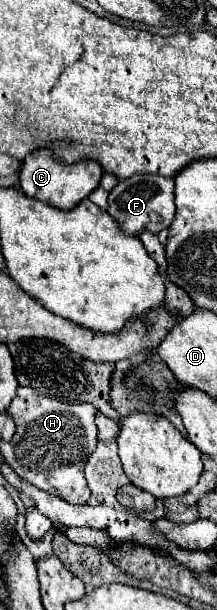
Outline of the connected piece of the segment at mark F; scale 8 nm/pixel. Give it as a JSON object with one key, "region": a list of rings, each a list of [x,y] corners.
{"region":[[[136,174],[118,182],[108,196],[108,214],[112,214],[120,230],[128,236],[138,236],[144,230],[158,234],[164,228],[170,228],[174,220],[174,180],[152,174]]]}

